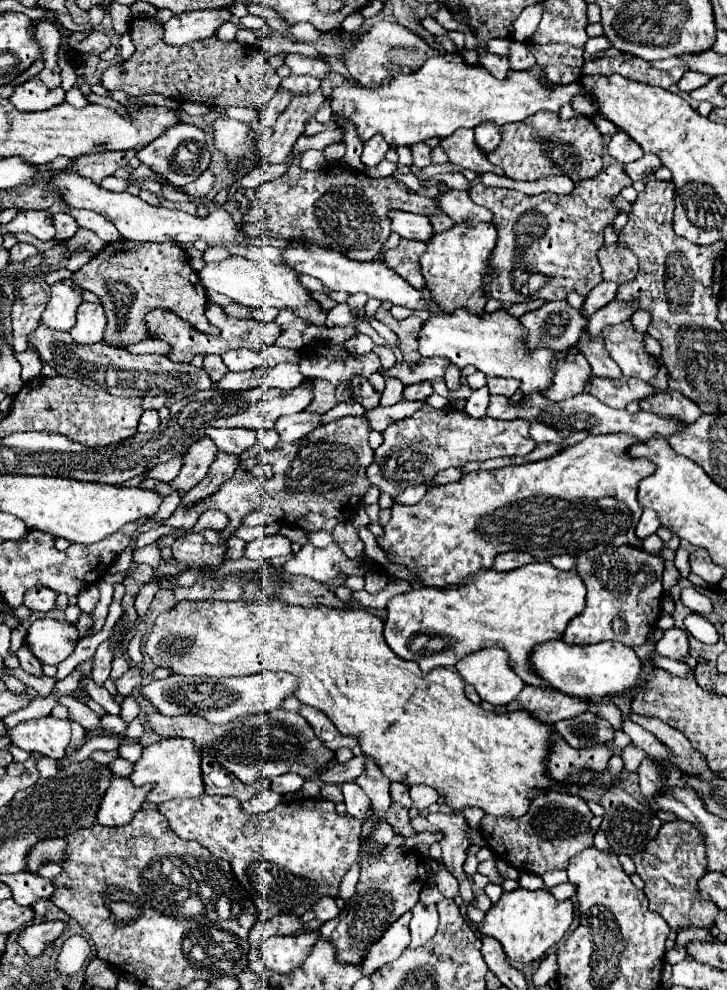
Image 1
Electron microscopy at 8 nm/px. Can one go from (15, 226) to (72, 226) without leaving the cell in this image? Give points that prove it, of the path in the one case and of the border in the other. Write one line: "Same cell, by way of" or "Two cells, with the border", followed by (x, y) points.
Two cells, with the border (53, 215), (53, 224), (56, 230), (55, 239)

